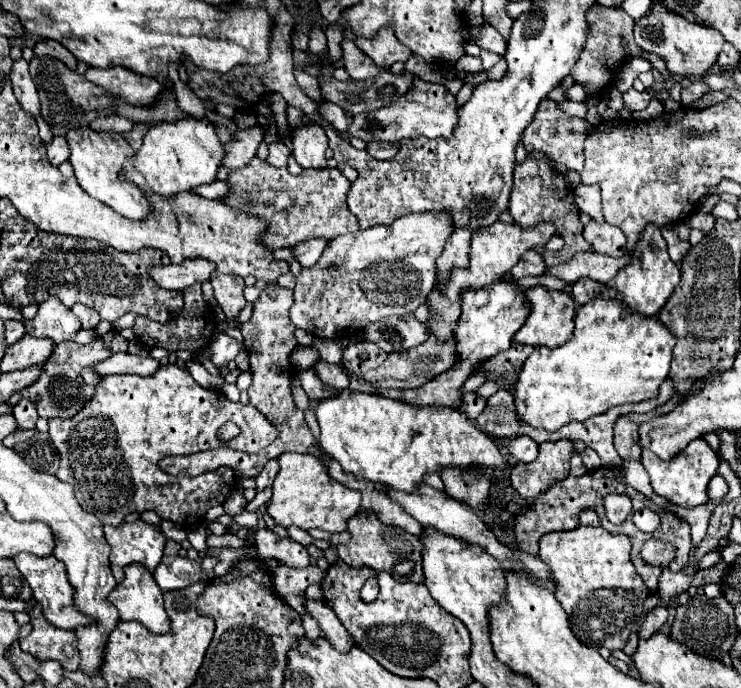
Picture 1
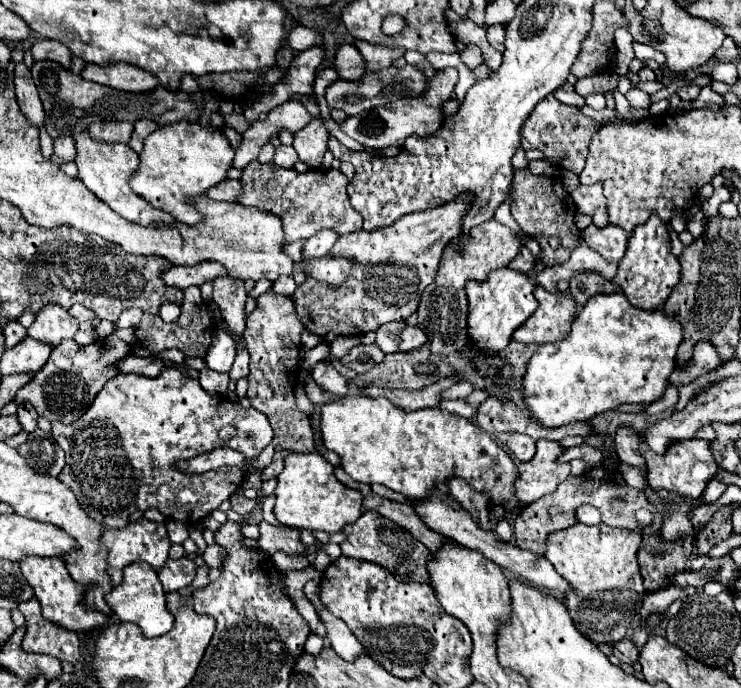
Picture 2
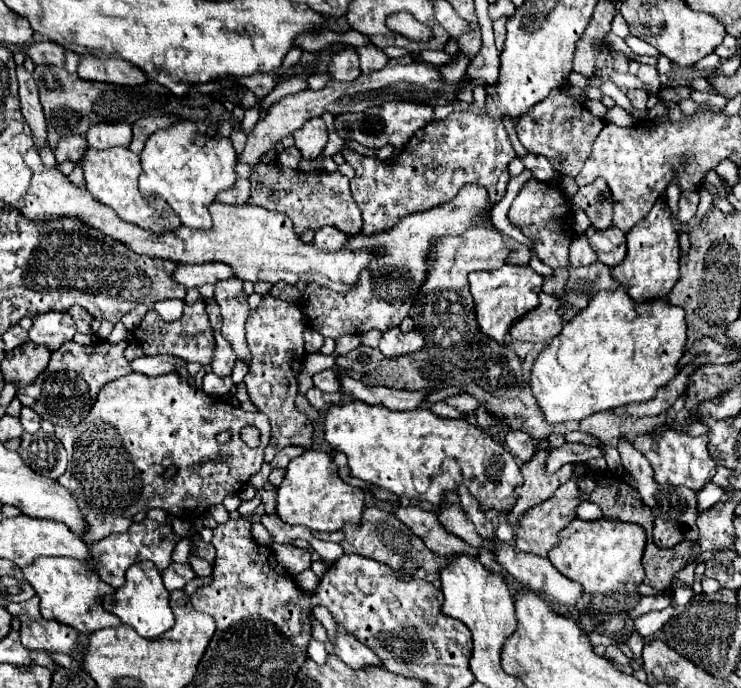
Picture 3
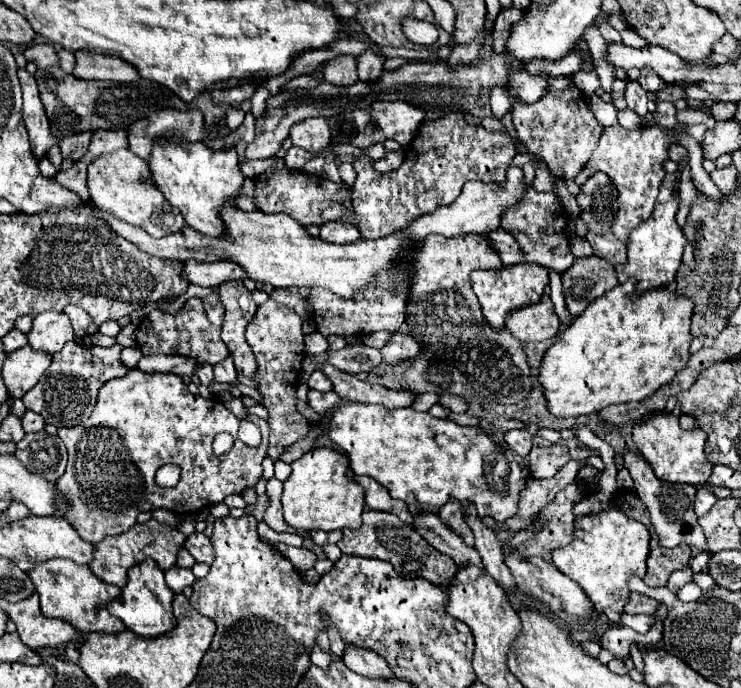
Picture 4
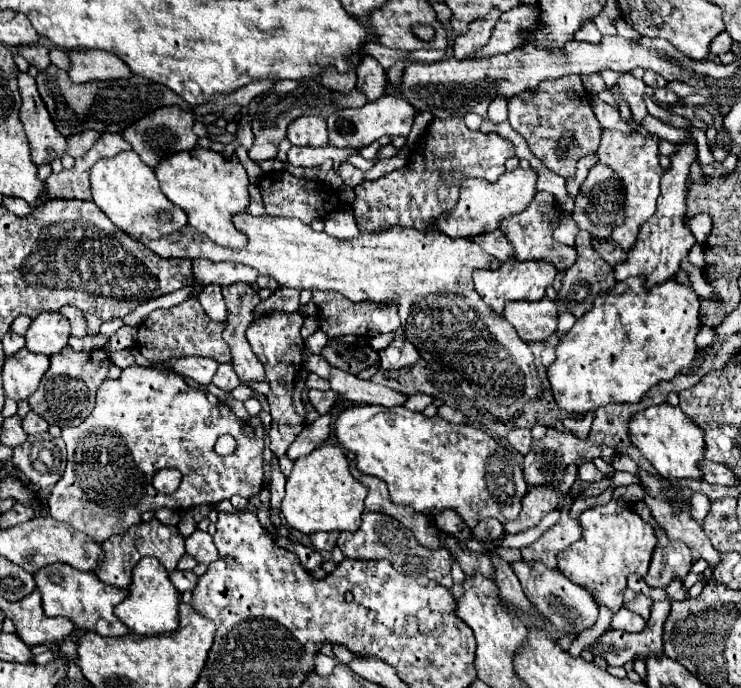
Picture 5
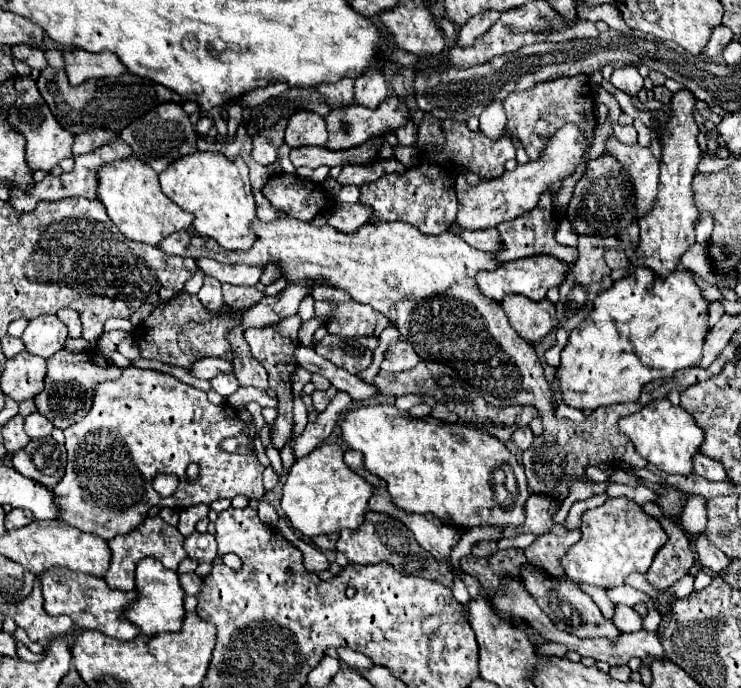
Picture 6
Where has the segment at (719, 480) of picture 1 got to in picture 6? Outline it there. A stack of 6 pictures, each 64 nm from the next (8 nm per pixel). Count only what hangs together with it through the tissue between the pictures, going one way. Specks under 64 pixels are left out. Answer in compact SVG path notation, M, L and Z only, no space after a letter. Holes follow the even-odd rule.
M690 496L684 510L682 510L682 528L692 536L698 538L706 528L706 508L702 496Z

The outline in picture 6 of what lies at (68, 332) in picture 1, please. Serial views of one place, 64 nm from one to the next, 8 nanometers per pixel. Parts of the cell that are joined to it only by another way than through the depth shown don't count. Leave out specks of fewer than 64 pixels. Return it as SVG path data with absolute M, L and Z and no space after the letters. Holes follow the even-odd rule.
M38 316L30 320L22 334L22 342L26 346L26 352L50 358L58 350L62 350L64 342L68 338L66 326L56 316Z

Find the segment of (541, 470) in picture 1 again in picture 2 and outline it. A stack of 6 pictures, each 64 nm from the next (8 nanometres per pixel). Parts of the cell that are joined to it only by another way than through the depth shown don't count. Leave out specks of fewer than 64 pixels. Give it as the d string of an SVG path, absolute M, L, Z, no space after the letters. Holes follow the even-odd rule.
M552 440L536 442L536 456L530 462L522 462L518 466L520 480L514 488L520 504L530 504L552 494L556 486L570 476L570 464L554 462L562 450L564 448Z

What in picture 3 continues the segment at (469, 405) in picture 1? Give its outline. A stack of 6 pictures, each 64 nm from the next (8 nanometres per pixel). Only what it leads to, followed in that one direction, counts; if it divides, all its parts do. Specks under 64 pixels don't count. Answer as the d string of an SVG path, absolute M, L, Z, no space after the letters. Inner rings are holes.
M436 402L436 404L432 404L430 410L432 410L434 414L438 414L440 418L462 418L462 416L464 416L462 412L458 412L456 408L448 406L446 402Z

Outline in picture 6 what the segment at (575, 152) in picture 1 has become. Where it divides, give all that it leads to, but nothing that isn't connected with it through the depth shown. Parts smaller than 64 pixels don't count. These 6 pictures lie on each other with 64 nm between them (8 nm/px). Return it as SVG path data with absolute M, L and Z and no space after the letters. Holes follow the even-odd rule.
M578 74L578 76L568 76L568 78L556 78L546 82L544 86L534 86L524 92L512 92L504 100L504 110L508 116L506 128L520 138L524 144L528 158L536 160L540 152L544 150L544 140L556 132L556 128L574 122L578 128L584 128L588 136L592 136L592 130L596 126L596 116L594 116L594 92L588 82L588 76Z

